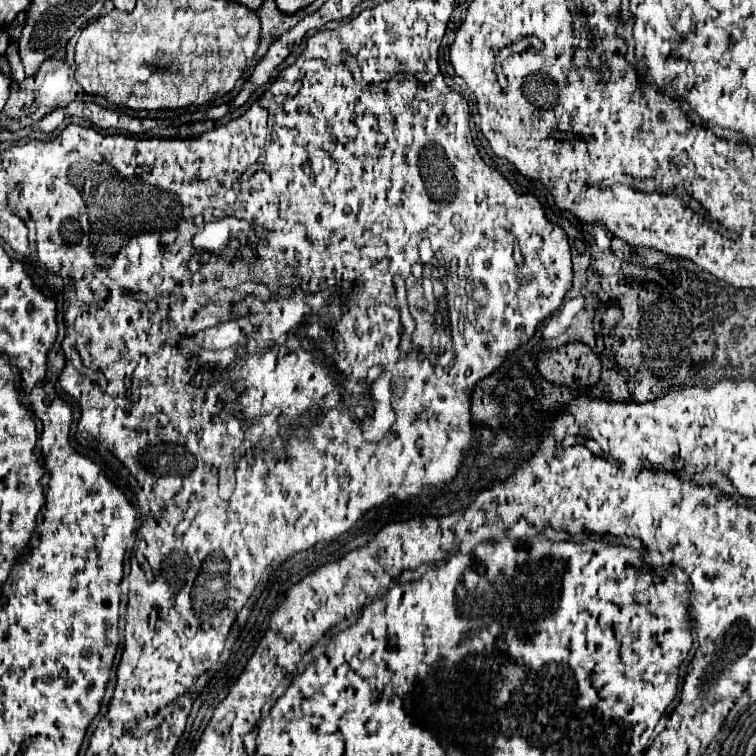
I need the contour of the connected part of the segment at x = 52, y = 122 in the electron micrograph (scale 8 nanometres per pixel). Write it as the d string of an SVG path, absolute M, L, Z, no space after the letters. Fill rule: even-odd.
M54 109L54 111L48 113L42 121L38 121L36 127L38 127L40 131L44 131L44 133L52 133L52 131L56 131L56 127L62 123L62 119L64 119L64 109Z

